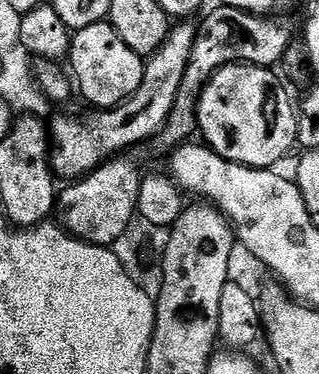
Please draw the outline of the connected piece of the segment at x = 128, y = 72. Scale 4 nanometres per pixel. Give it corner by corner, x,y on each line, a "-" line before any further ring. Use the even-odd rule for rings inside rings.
101,22
94,26
75,29
67,59
72,60
71,75
74,77
79,95
81,92
96,107
93,109
116,108
125,100
129,100
138,90
138,86
142,86
145,57
130,50
130,46
126,46
122,38
118,38
118,30
114,30
111,22

